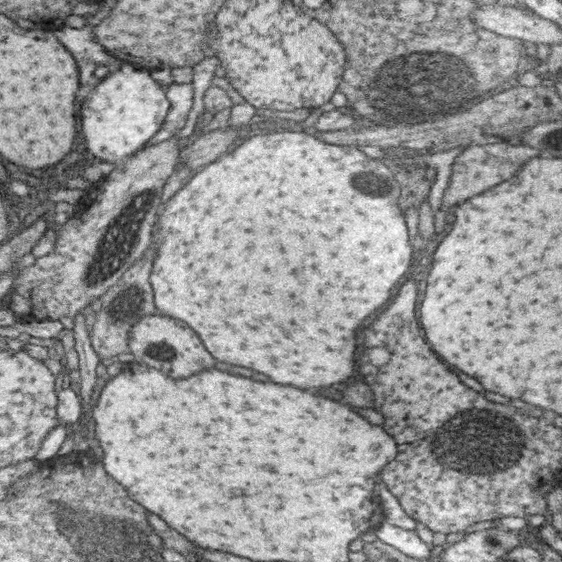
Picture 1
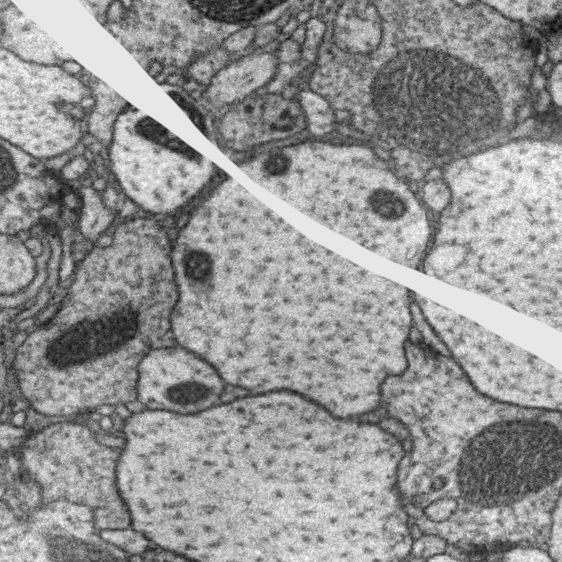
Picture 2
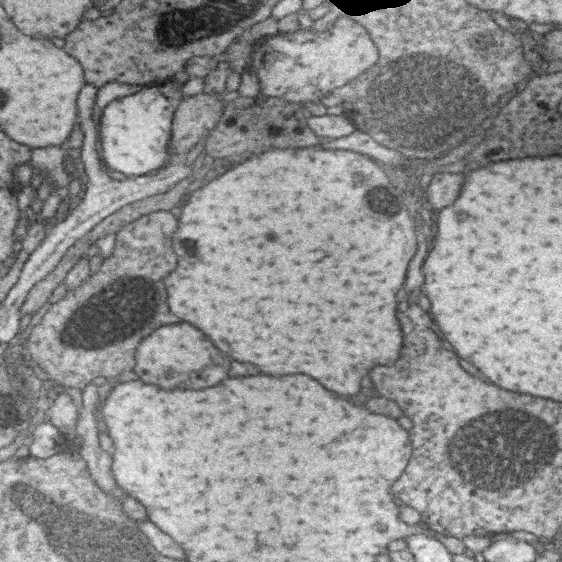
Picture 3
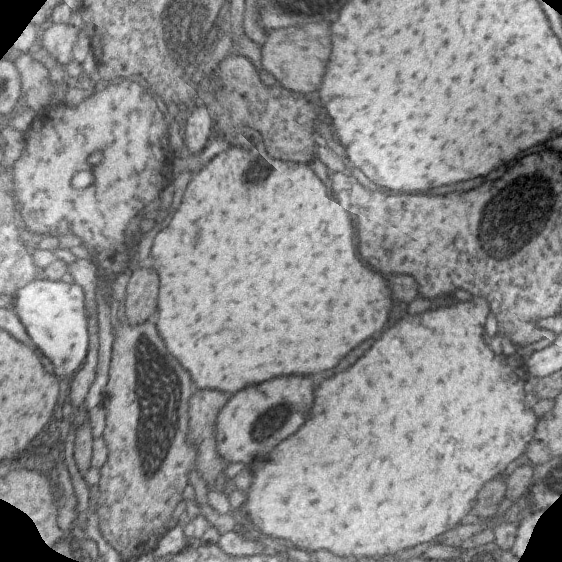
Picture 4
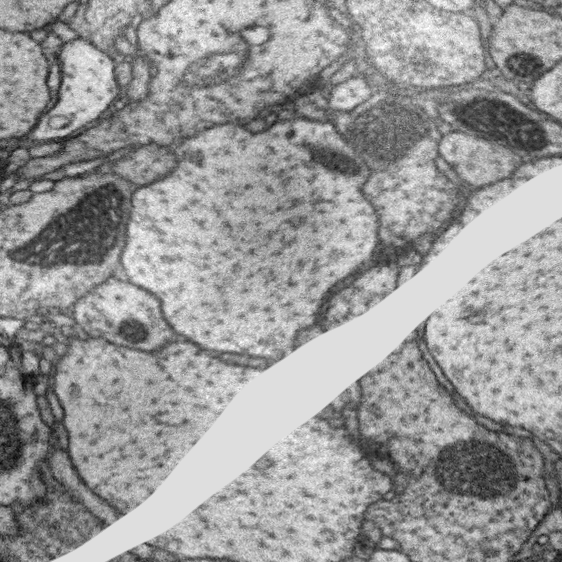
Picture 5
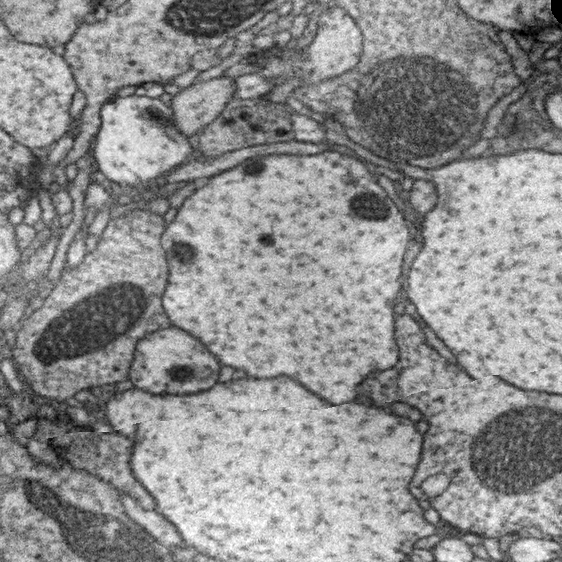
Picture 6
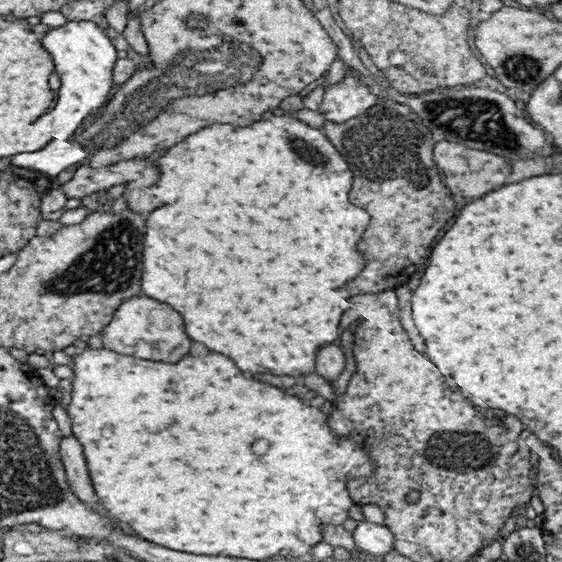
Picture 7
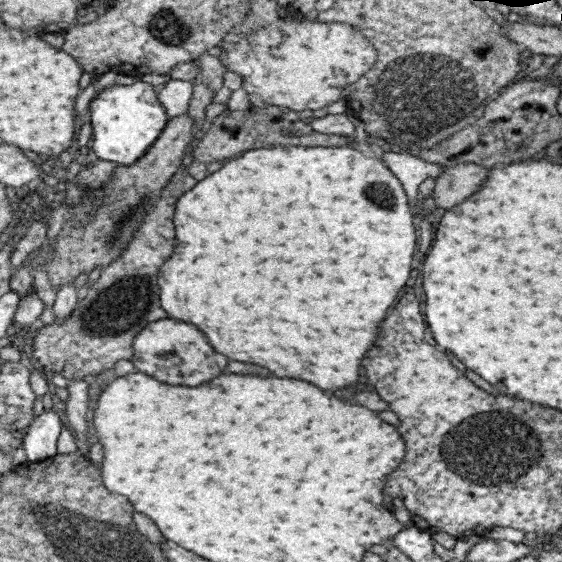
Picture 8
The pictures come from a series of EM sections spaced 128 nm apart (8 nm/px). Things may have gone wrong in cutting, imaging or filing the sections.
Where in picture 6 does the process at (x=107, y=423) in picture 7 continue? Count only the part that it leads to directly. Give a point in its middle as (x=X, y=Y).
(x=283, y=472)

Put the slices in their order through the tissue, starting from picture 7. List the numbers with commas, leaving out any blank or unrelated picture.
7, 5, 4, 1, 8, 3, 6, 2

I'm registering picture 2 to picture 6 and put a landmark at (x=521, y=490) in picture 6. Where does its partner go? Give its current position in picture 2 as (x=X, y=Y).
(x=502, y=502)

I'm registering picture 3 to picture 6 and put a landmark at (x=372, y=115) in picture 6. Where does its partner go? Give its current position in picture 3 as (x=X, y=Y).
(x=384, y=114)

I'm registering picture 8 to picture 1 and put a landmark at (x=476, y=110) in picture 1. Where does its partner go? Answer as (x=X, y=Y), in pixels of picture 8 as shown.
(x=469, y=116)

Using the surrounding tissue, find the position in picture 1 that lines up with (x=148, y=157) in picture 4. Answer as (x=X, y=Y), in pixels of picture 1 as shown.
(x=298, y=90)

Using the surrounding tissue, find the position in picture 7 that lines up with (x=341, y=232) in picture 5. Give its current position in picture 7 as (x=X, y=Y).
(x=343, y=241)

